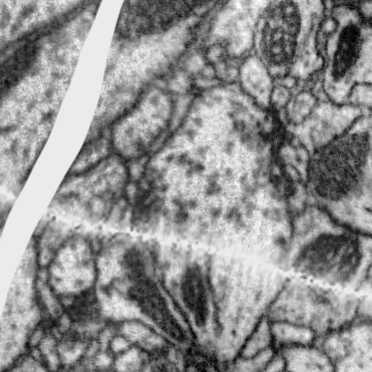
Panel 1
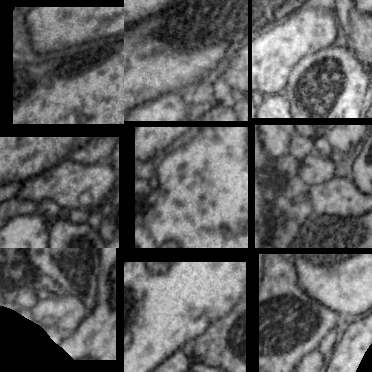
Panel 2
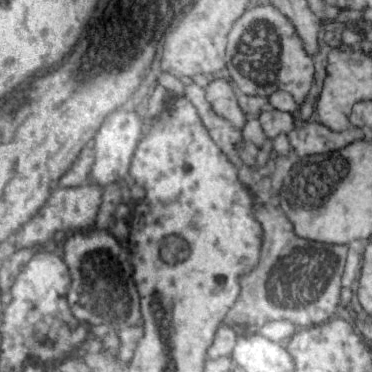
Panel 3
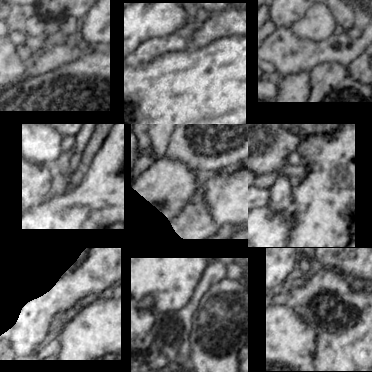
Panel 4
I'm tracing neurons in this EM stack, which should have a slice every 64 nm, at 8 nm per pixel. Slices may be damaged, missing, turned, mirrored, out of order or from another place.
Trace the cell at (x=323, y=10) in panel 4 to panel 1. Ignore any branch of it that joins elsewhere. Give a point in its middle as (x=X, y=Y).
(x=358, y=54)

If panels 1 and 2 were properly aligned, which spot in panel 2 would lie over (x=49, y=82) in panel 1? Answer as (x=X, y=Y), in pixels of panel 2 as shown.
(x=121, y=81)

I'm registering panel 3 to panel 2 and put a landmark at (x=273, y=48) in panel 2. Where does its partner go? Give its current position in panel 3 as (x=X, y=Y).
(x=202, y=27)

